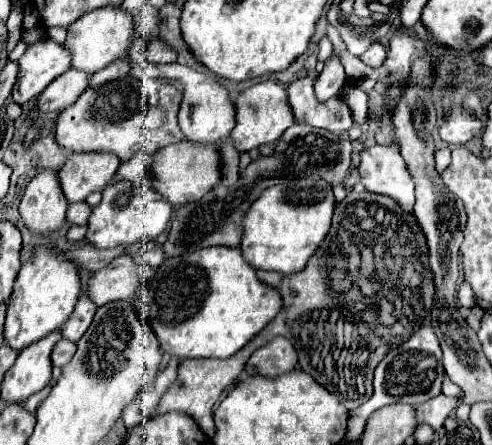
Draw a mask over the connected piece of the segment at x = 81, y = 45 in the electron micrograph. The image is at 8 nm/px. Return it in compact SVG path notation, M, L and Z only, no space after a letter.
M100 8L80 16L74 24L68 26L68 38L64 46L72 54L72 68L82 70L86 74L94 74L106 68L110 62L122 58L128 52L128 46L134 40L134 14L116 8Z

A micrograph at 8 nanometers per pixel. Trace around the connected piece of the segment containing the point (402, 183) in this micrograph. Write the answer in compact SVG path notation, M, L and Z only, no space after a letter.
M396 144L362 150L358 172L368 192L390 196L404 212L414 210L414 182Z

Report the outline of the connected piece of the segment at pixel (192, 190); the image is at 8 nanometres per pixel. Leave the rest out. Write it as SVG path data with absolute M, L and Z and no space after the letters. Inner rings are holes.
M182 140L178 144L164 146L156 150L154 154L140 152L132 160L122 162L114 174L114 182L120 182L120 180L136 182L136 178L140 180L140 184L148 184L148 188L154 188L172 206L180 206L192 200L200 200L200 196L204 196L208 190L212 190L220 182L220 158L214 146L200 146L200 144ZM144 162L146 162L146 172L152 178L144 176Z

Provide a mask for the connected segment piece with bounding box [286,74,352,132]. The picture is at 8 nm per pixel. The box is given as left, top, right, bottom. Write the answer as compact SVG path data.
M304 74L288 86L288 104L294 120L330 132L346 132L352 126L352 114L342 96L318 104L314 94L316 74Z

